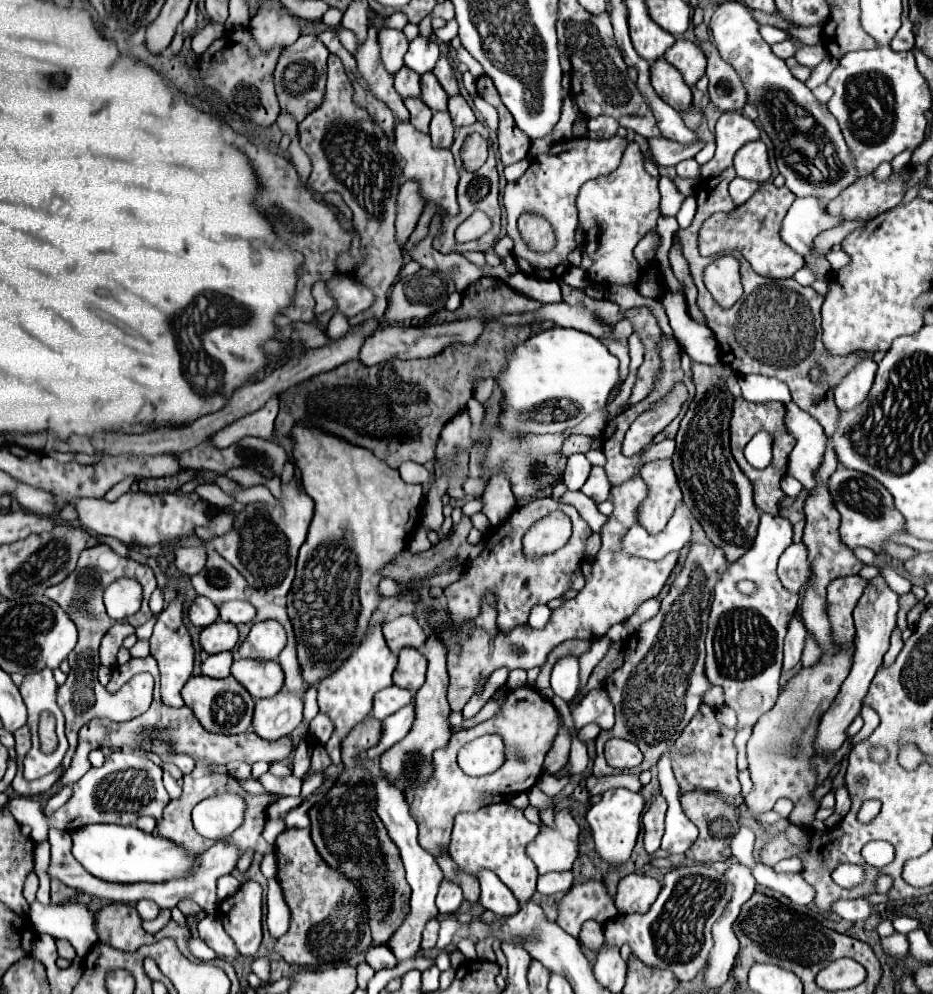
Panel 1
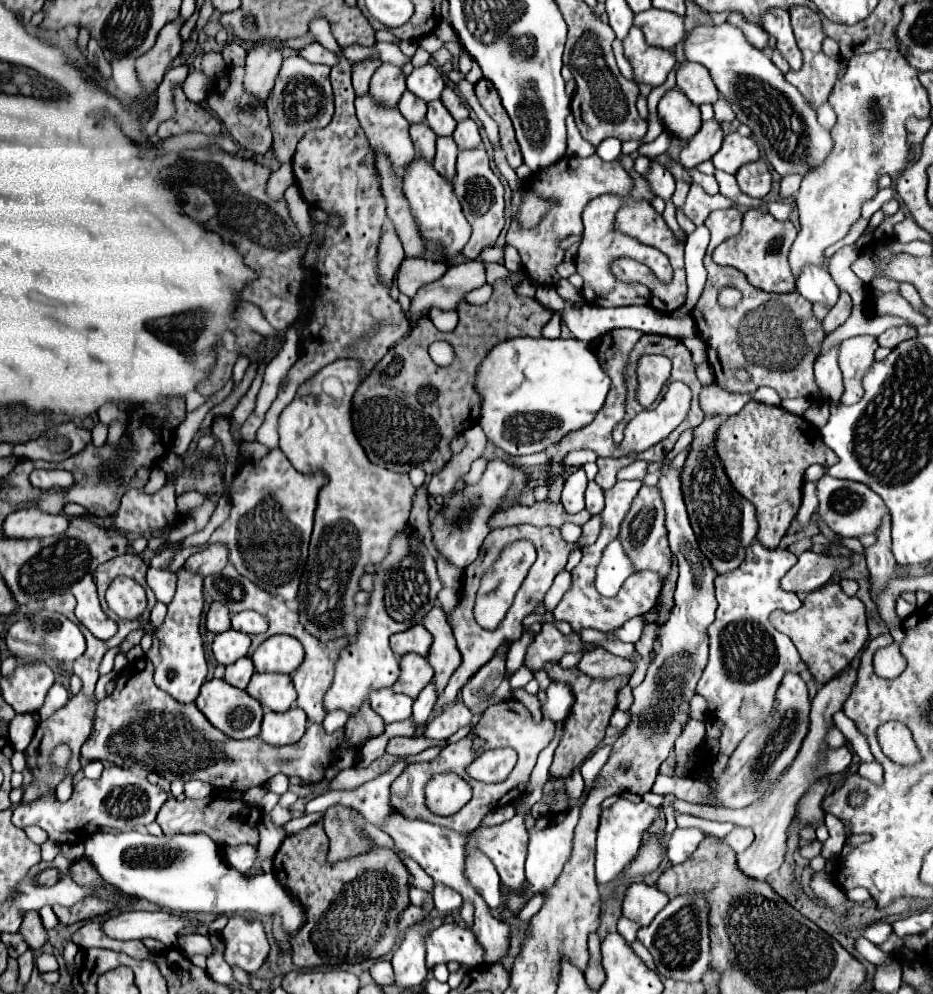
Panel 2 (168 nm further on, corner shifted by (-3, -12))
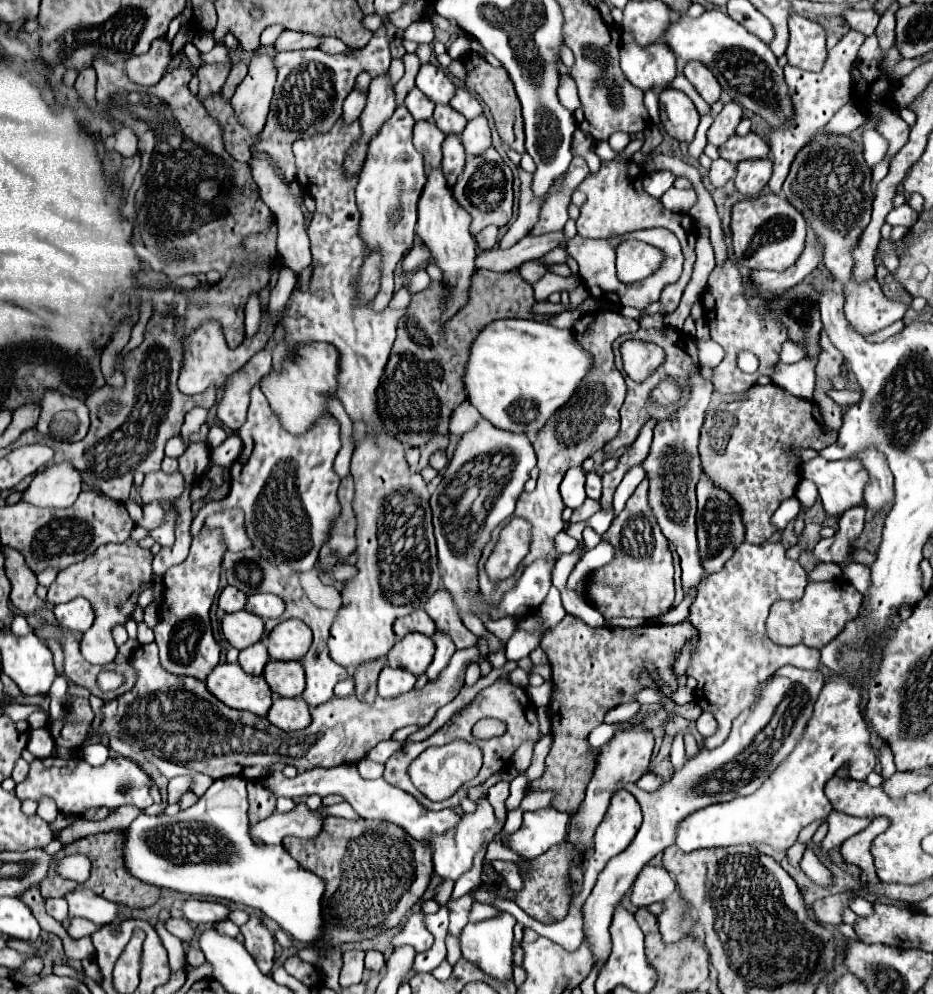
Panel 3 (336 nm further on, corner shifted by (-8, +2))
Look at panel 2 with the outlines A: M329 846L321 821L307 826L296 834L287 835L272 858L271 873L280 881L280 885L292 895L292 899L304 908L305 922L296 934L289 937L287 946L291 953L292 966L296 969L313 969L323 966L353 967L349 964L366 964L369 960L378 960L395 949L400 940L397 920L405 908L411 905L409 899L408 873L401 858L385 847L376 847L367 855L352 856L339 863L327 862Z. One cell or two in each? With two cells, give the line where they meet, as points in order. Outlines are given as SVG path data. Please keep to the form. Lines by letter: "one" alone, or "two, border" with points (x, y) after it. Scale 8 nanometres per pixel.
A: one

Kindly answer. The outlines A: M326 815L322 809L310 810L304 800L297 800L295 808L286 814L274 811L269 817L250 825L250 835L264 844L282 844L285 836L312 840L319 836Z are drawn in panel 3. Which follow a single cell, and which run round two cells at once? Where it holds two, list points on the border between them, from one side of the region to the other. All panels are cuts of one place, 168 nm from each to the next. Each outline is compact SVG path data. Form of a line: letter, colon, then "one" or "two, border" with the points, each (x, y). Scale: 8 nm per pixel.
A: one

